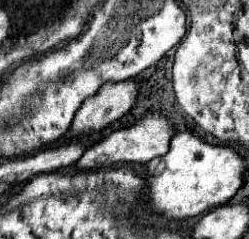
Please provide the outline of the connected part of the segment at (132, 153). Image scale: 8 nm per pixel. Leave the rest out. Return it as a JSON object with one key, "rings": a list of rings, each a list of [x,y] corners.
{"rings":[[[148,114],[140,122],[136,122],[134,126],[124,128],[124,130],[116,130],[110,136],[106,136],[104,140],[92,144],[84,152],[84,156],[78,160],[76,168],[78,170],[96,170],[96,168],[108,168],[108,166],[120,164],[120,162],[140,162],[140,164],[150,162],[152,158],[164,156],[168,152],[168,142],[170,142],[172,134],[174,134],[174,128],[166,118],[156,116],[156,114]]]}

